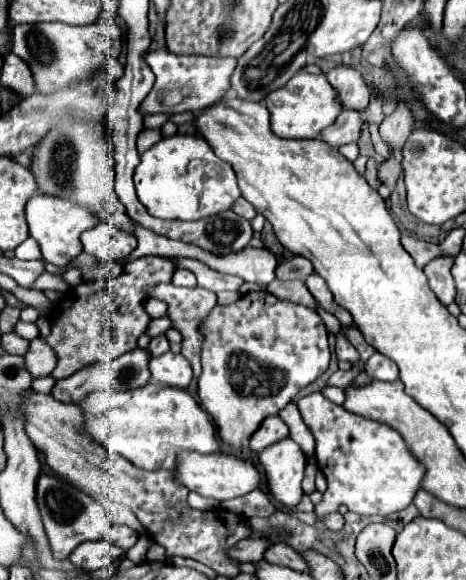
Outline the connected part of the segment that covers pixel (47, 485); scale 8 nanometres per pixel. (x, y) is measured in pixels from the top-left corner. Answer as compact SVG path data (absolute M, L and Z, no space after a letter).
M41 474L37 480L37 504L43 516L43 526L47 532L47 540L53 552L53 558L65 560L69 554L87 540L101 540L103 534L111 526L111 518L103 504L93 500L89 494L81 492L73 484L59 480L49 474Z

